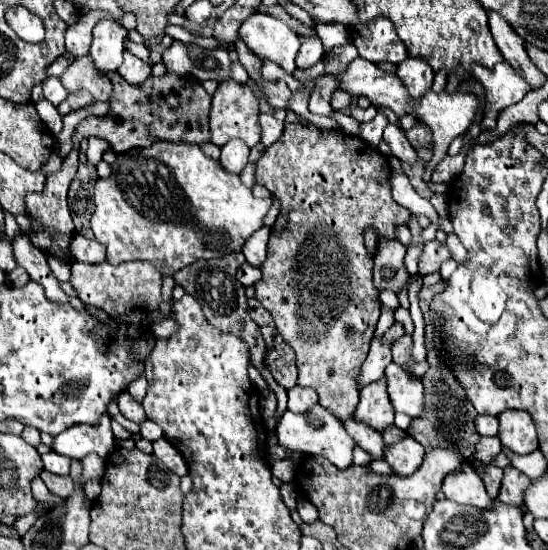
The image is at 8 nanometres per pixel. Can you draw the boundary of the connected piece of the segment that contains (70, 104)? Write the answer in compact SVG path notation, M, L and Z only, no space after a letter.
M77 91L77 93L71 93L57 109L61 115L67 115L71 111L77 111L77 109L83 109L83 107L91 107L95 105L95 99L91 97L91 93L87 91Z

